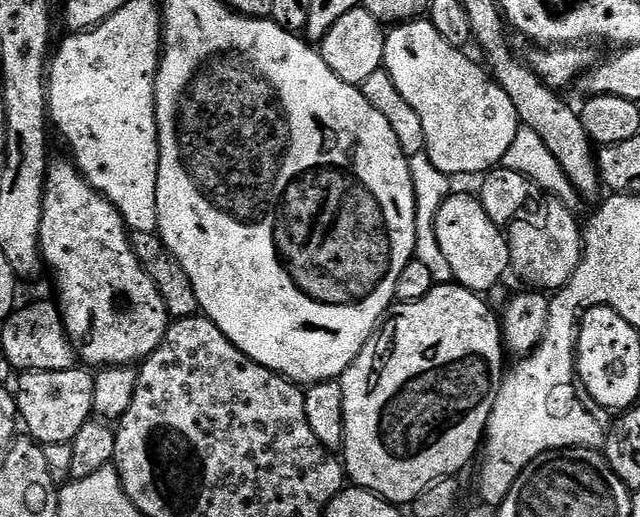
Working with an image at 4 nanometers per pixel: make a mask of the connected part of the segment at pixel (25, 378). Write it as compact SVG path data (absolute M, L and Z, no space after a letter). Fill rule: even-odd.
M75 368L64 372L33 370L30 374L22 374L19 379L18 390L16 389L18 416L21 425L30 429L27 430L29 437L35 442L41 442L43 446L71 443L80 432L80 428L84 428L84 424L91 421L94 414L94 374L89 369Z

